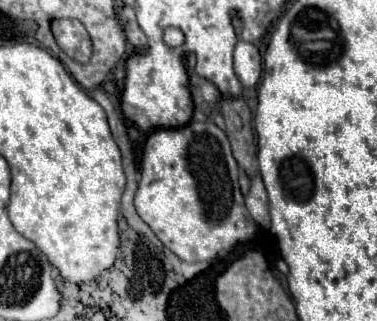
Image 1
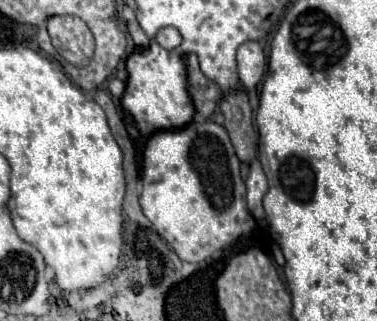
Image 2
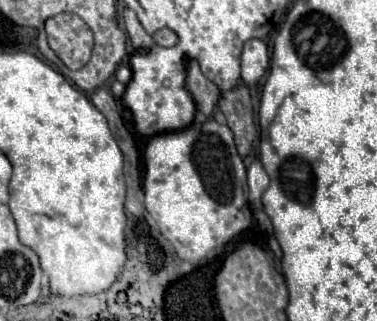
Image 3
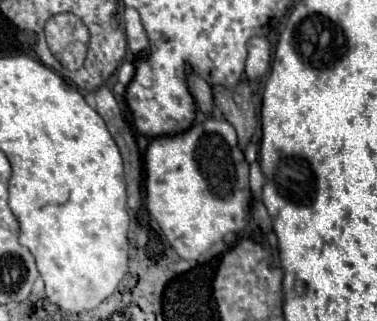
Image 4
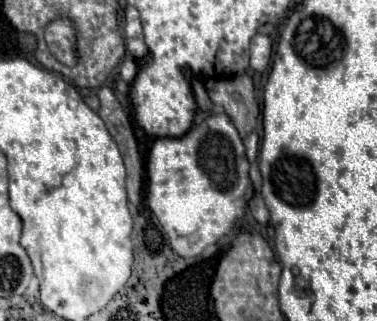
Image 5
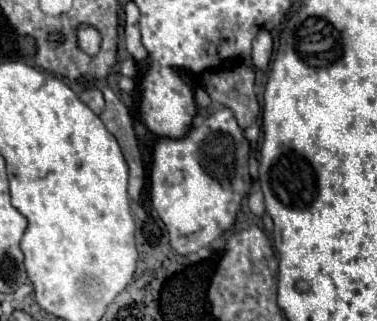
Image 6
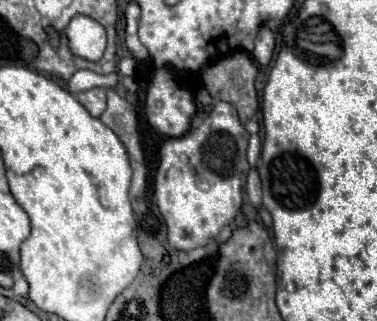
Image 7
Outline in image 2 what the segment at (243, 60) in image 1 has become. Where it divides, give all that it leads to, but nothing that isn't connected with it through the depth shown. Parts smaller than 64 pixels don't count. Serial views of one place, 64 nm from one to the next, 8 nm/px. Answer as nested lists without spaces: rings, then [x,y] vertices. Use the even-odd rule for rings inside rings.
[[[244,42],[236,52],[236,62],[238,62],[238,76],[244,88],[252,88],[262,80],[266,70],[266,58],[258,42]]]

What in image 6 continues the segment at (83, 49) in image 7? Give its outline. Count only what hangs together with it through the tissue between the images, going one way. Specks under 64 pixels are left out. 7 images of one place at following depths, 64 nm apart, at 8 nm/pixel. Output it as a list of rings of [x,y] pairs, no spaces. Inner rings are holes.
[[[80,26],[78,42],[80,42],[80,48],[84,48],[84,52],[88,52],[90,56],[94,56],[100,50],[100,34],[92,32],[92,28]]]

